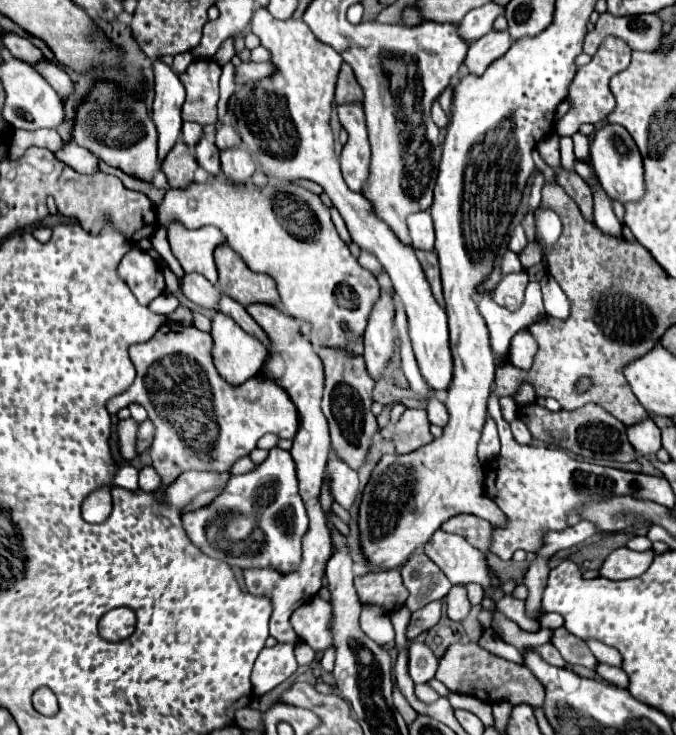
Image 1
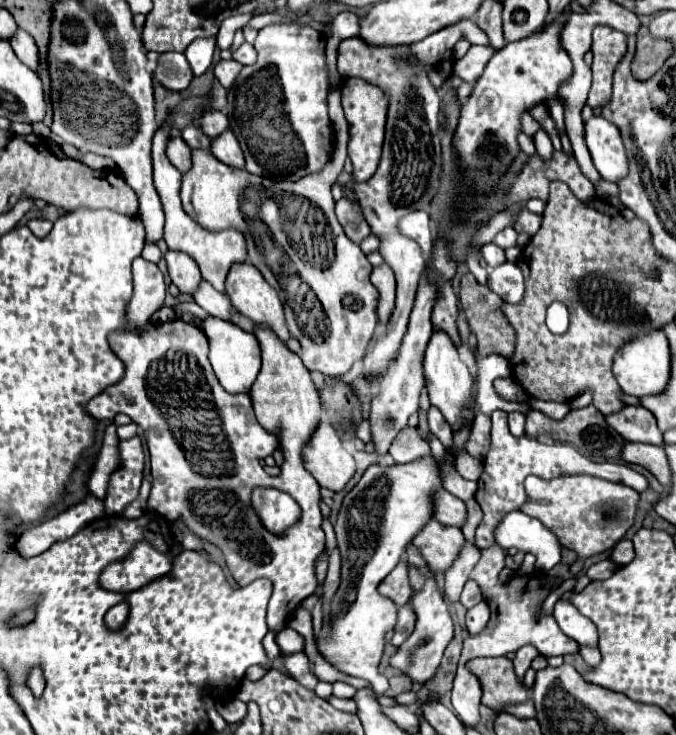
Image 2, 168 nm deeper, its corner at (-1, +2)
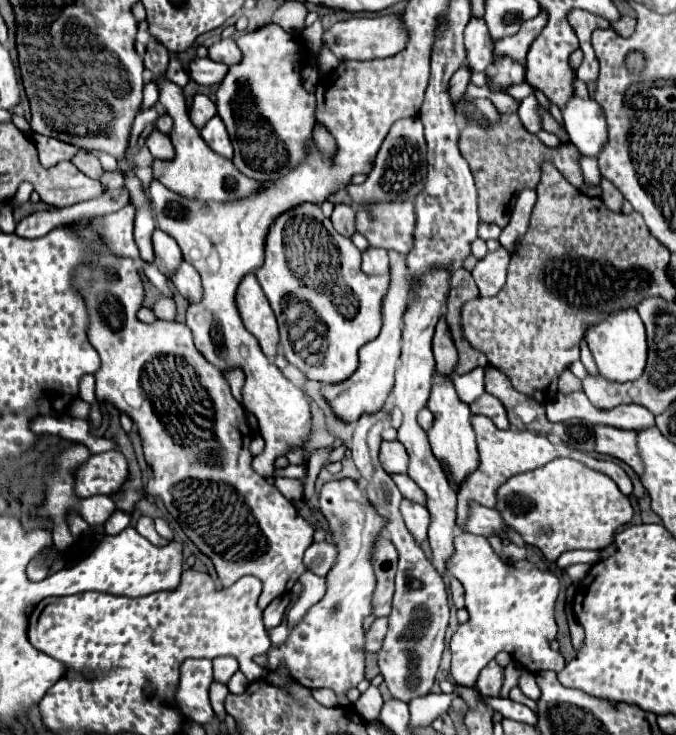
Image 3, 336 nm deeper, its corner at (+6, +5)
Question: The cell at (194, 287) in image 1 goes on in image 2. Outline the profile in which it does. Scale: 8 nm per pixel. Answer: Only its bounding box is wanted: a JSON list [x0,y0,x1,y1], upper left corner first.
[165,250,201,294]

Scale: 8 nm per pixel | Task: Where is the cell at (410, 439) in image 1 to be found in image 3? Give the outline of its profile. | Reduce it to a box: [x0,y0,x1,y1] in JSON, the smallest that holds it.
[380,439,408,473]

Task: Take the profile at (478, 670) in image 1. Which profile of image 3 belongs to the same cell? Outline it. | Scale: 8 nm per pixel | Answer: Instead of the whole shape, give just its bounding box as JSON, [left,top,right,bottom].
[478,659,502,697]

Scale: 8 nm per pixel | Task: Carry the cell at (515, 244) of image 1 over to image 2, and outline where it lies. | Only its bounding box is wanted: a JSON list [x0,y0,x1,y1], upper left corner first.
[493,226,517,248]

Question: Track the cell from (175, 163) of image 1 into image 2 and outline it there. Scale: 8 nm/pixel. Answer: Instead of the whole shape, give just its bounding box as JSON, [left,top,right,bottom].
[167,136,191,174]

